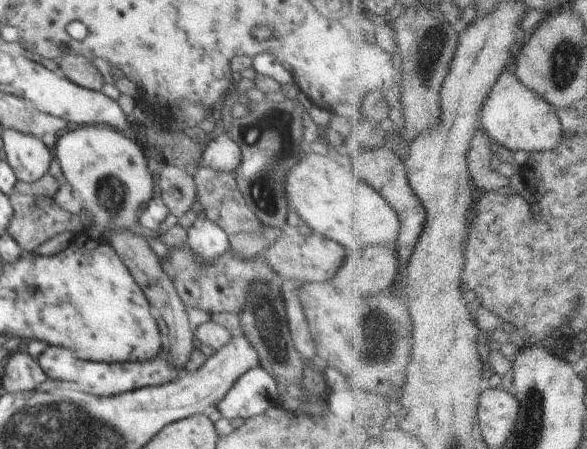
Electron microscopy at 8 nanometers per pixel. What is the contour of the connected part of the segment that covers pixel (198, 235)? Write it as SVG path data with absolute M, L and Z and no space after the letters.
M204 215L199 216L187 228L187 242L202 264L216 262L224 252L228 252L228 248L231 248L224 230Z

